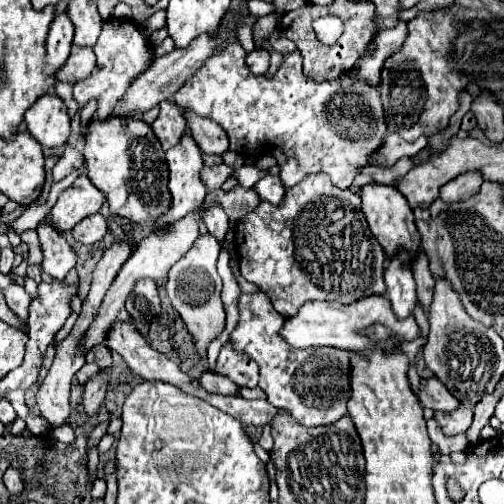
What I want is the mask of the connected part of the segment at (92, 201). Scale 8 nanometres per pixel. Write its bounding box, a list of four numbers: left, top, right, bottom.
[51,174,105,232]

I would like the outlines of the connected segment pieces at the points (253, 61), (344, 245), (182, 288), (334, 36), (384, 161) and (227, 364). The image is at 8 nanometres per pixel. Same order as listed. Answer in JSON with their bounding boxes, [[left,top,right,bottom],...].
[[247,50,271,74],[235,174,385,318],[167,234,225,356],[313,16,343,46],[371,134,427,166],[217,342,259,388]]

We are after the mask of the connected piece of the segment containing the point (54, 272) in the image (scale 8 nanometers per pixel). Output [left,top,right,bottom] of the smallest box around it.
[37,220,77,280]

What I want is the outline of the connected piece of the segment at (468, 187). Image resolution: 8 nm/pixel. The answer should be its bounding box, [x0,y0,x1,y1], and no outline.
[439,172,483,204]

